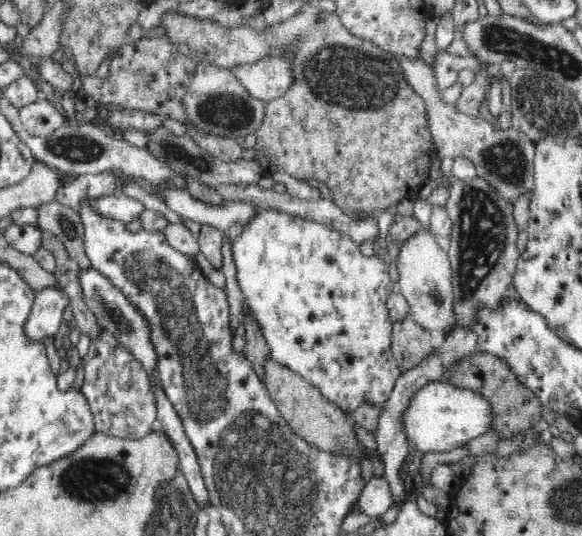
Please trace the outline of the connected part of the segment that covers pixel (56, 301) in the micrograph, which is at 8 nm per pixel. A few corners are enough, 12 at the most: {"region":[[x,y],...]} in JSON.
{"region":[[60,285],[35,293],[24,332],[42,342],[62,323],[68,294]]}

